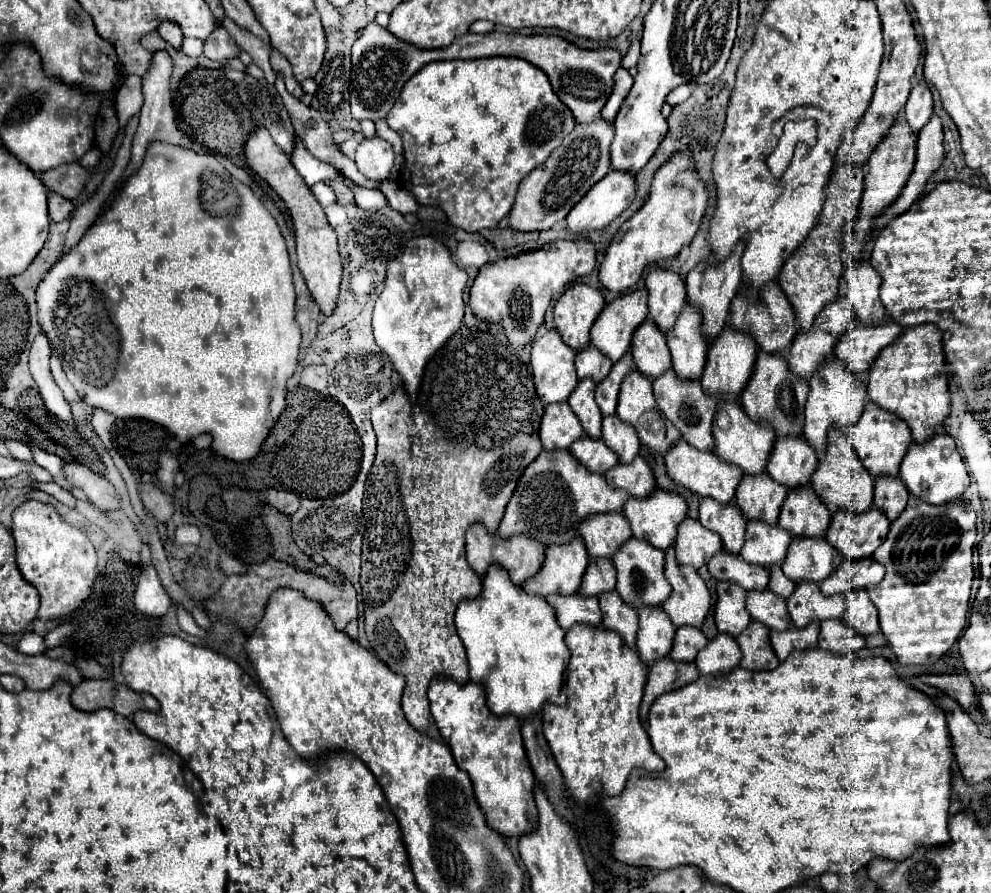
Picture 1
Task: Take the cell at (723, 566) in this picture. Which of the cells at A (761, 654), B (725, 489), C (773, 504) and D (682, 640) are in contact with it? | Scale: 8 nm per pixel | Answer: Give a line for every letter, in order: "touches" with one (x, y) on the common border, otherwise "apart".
A: apart
B: apart
C: apart
D: apart

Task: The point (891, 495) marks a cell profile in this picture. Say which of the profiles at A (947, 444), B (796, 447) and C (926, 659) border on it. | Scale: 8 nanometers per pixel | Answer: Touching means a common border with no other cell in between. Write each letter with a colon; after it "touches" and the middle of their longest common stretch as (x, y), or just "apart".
A: touches (904, 485)
B: apart
C: touches (902, 511)

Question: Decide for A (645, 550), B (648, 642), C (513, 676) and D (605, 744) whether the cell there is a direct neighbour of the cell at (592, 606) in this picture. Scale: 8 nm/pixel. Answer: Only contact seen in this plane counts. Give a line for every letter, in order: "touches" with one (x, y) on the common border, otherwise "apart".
A: apart
B: apart
C: touches (554, 615)
D: touches (582, 623)

